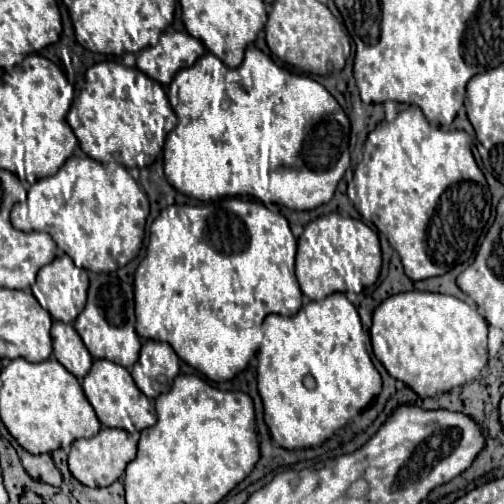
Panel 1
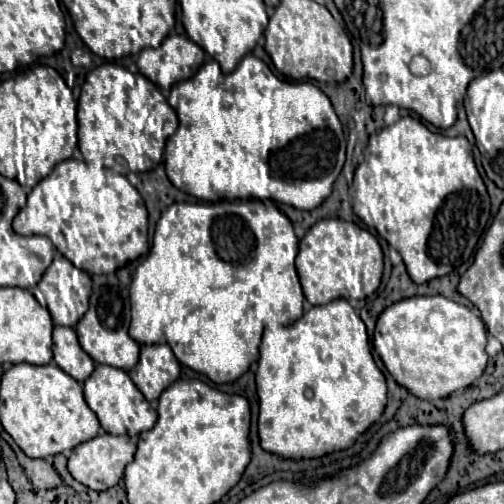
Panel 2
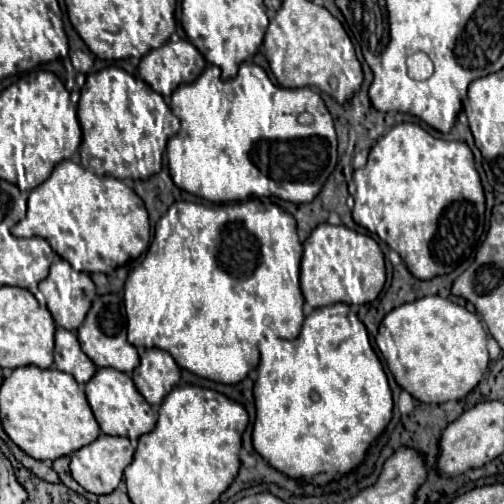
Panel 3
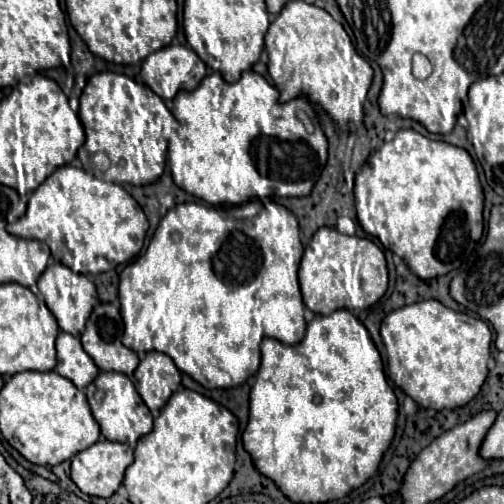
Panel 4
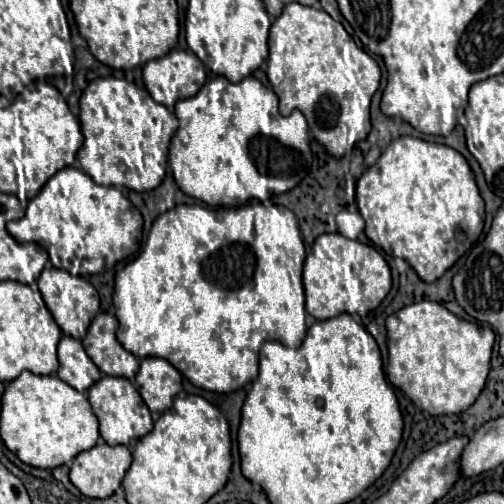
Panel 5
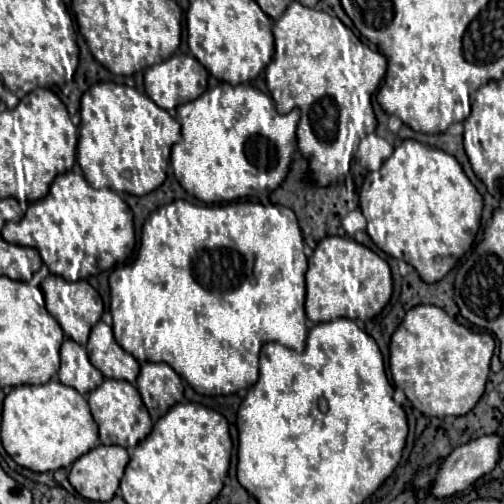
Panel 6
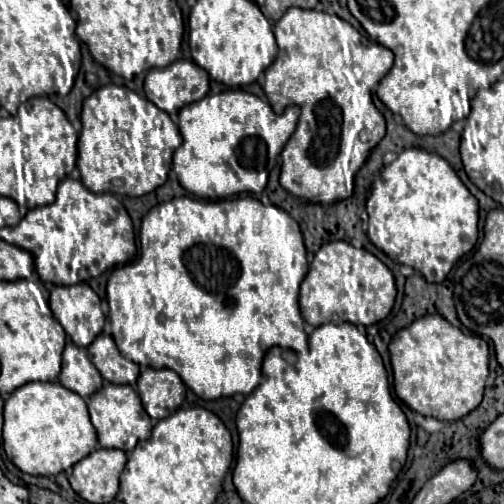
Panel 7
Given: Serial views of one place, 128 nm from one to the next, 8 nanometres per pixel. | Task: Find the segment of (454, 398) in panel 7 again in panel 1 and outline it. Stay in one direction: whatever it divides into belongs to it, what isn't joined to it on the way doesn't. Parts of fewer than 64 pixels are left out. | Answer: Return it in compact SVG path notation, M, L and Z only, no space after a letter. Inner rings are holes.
M416 290L388 296L374 310L370 328L374 356L382 362L382 366L388 370L392 378L408 384L418 396L436 396L456 386L472 382L488 362L486 336L488 336L488 322L476 308L468 306L466 302L454 296L438 292L416 292Z

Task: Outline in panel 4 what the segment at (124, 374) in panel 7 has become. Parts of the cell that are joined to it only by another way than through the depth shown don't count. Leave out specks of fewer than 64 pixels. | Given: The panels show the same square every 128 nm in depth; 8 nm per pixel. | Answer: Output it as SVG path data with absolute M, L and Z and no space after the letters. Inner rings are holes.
M102 302L92 310L80 340L82 340L84 350L88 352L88 356L94 360L94 364L100 370L114 370L114 372L124 372L126 376L132 376L132 372L136 370L140 360L134 350L130 350L122 344L122 332L124 332L124 326L122 326L118 302L114 302L114 304L112 302Z

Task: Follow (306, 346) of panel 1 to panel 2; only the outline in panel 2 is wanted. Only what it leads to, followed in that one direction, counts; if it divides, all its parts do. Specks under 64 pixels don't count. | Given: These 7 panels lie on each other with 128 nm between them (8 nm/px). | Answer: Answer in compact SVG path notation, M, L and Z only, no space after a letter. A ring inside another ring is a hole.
M336 298L322 306L312 306L294 324L274 324L264 328L256 388L260 398L258 434L262 448L296 460L316 458L352 446L356 438L382 416L386 406L386 378L370 354L366 326L344 298Z

